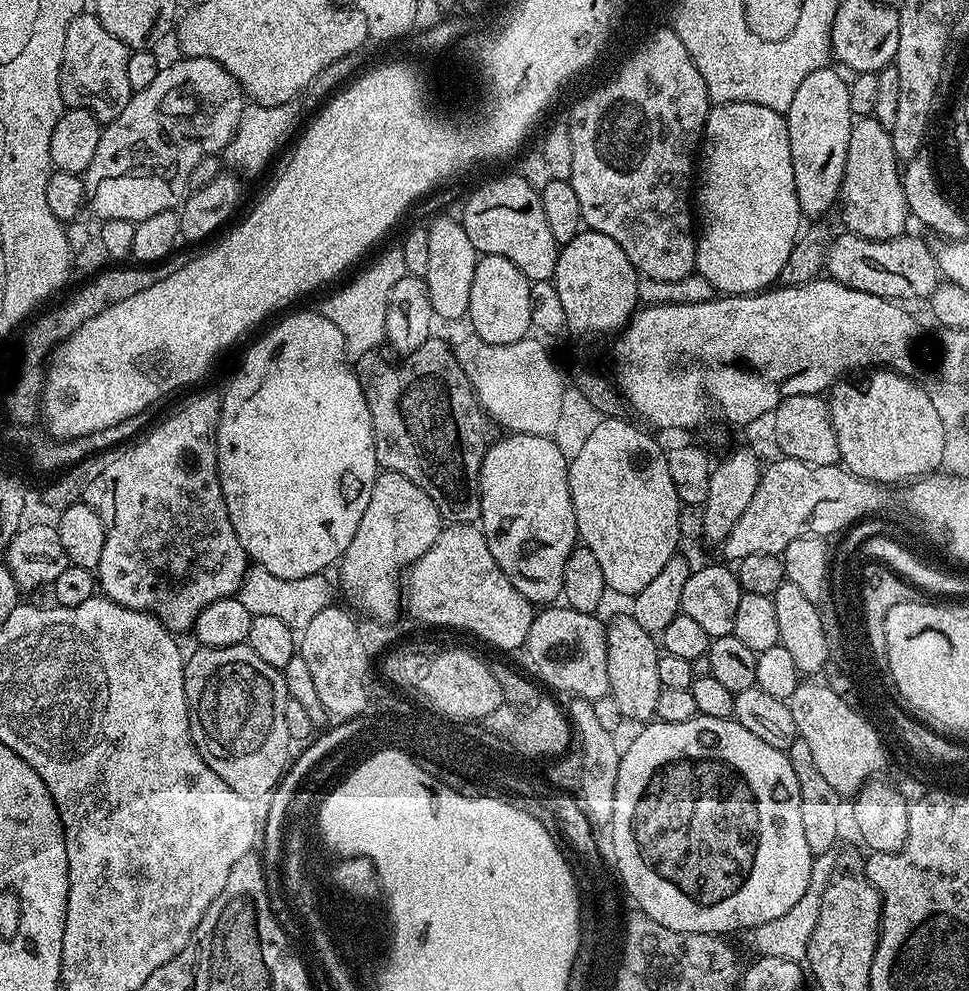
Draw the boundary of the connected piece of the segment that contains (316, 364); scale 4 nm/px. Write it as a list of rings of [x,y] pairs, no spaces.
[[[318,310],[312,312],[296,312],[276,324],[248,353],[240,364],[240,369],[232,376],[228,389],[222,392],[220,402],[220,421],[216,427],[216,469],[220,475],[222,498],[226,502],[226,510],[230,514],[230,522],[238,534],[238,542],[246,550],[249,561],[253,565],[270,570],[270,574],[278,574],[278,578],[306,578],[319,576],[337,563],[350,546],[350,538],[354,538],[354,530],[358,530],[358,522],[362,522],[362,514],[366,514],[366,506],[370,502],[370,494],[374,490],[374,482],[378,475],[376,463],[376,447],[372,433],[372,419],[368,403],[364,397],[364,387],[356,375],[350,357],[344,347],[344,339],[338,326],[330,322]]]

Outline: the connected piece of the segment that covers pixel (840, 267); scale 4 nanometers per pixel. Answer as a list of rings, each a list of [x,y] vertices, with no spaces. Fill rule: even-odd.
[[[841,231],[841,236],[828,245],[824,268],[831,279],[839,284],[862,290],[866,294],[886,296],[890,300],[904,302],[907,296],[931,297],[936,285],[941,283],[940,267],[936,264],[933,249],[924,240],[905,234],[889,240],[868,240],[852,232]]]

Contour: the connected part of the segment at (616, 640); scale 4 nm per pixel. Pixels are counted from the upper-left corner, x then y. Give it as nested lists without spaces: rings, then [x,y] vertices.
[[[630,614],[616,616],[606,624],[606,674],[608,691],[618,702],[625,721],[640,720],[648,722],[655,717],[658,706],[658,694],[661,687],[658,682],[658,658],[662,655],[653,633],[642,630]]]

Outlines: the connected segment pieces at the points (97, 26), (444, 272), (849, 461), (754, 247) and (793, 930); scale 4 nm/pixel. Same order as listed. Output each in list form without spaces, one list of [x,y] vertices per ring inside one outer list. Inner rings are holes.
[[[95,11],[78,13],[66,30],[66,50],[62,54],[60,71],[60,93],[68,108],[90,110],[101,122],[111,122],[126,110],[126,102],[132,97],[130,77],[126,62],[130,49],[124,45],[102,22],[98,22]]]
[[[448,214],[437,215],[427,227],[429,233],[429,269],[424,279],[431,298],[432,311],[445,319],[459,320],[467,315],[470,284],[474,280],[479,253],[469,240],[463,225]]]
[[[876,370],[865,384],[832,385],[826,399],[834,434],[838,438],[839,463],[855,476],[875,480],[880,476],[897,476],[901,482],[911,482],[937,471],[944,460],[944,428],[946,420],[928,396],[928,388],[919,388],[907,375],[891,370]]]
[[[721,104],[711,109],[708,123],[704,125],[702,137],[702,156],[698,164],[698,183],[694,188],[694,212],[698,217],[698,235],[696,236],[696,272],[710,282],[710,286],[717,293],[730,296],[747,296],[763,292],[775,285],[782,274],[782,266],[786,266],[786,258],[790,258],[792,248],[796,245],[798,237],[802,232],[802,213],[798,194],[794,186],[794,166],[792,165],[792,155],[790,154],[790,138],[788,137],[788,122],[781,113],[770,110],[766,106],[757,104]]]
[[[835,851],[819,853],[813,859],[810,882],[806,885],[802,898],[798,898],[798,902],[794,902],[794,906],[790,906],[786,914],[770,918],[770,922],[762,922],[743,933],[744,944],[753,952],[753,957],[786,958],[797,962],[807,957],[810,934],[814,934],[814,926],[818,926],[818,913],[822,911],[822,894],[826,894],[826,886],[830,886],[830,878],[836,869],[836,857]]]

